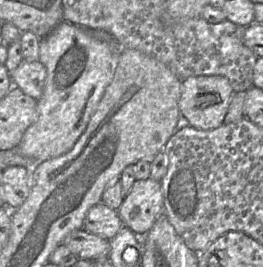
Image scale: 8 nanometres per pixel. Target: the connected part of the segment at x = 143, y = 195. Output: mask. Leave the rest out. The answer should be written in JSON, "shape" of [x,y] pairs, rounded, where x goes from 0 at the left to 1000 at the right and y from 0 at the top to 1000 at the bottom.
{"shape":[[[563,667],[517,674],[449,787],[471,839],[525,884],[548,884],[620,798],[612,685]]]}

